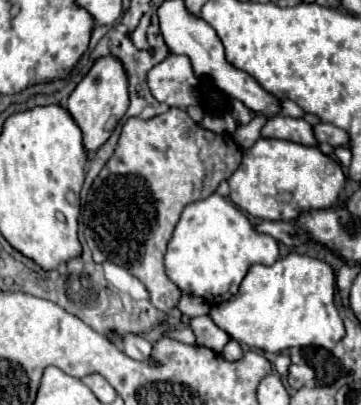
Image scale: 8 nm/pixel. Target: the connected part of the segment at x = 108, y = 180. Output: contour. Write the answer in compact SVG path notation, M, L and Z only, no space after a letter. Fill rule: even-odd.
M170 108L168 112L150 120L128 118L122 128L114 156L108 160L104 170L94 180L86 200L86 208L82 210L84 234L92 250L94 262L112 262L128 270L148 288L152 306L168 314L172 308L178 306L182 298L182 290L174 286L174 282L170 282L164 270L166 246L174 234L174 226L178 224L178 218L188 204L214 194L218 184L238 170L240 162L242 148L234 142L232 136L220 136L210 130L204 130L180 108Z

